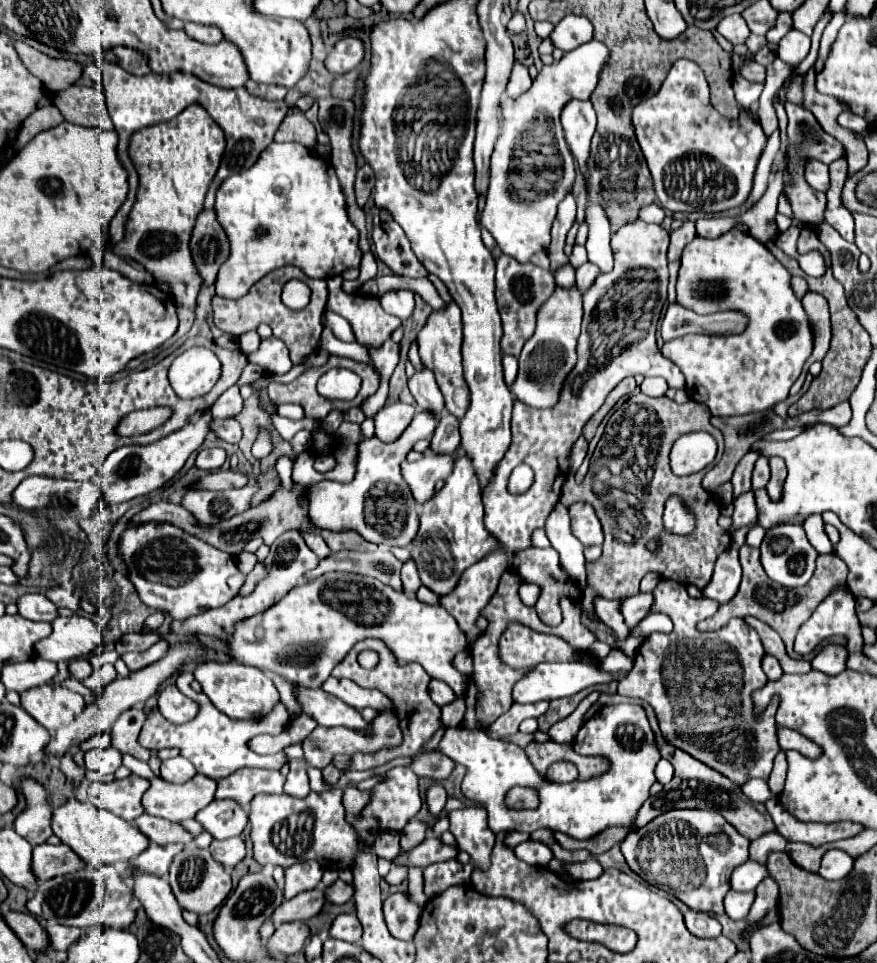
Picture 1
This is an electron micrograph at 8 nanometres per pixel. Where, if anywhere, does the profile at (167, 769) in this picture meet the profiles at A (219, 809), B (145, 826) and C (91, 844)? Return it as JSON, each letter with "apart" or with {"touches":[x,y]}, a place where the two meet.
{"A":"apart","B":"apart","C":"apart"}

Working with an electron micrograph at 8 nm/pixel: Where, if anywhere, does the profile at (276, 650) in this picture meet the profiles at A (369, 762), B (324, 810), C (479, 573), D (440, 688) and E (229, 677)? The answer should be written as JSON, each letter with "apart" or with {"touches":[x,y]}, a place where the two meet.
{"A":{"touches":[388,650]},"B":"apart","C":{"touches":[456,622]},"D":{"touches":[447,685]},"E":{"touches":[251,665]}}

